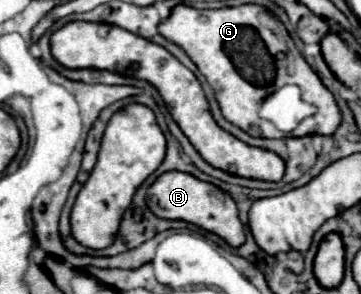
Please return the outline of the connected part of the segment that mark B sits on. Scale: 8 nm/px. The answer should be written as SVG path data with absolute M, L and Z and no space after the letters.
M165 172L165 174L161 174L147 192L147 206L151 208L151 212L157 218L185 220L189 224L195 224L203 230L209 230L209 232L221 236L233 248L237 248L245 242L243 224L237 216L237 206L235 206L233 198L227 192L223 192L221 188L217 188L209 182L203 182L203 180L199 180L187 172Z

